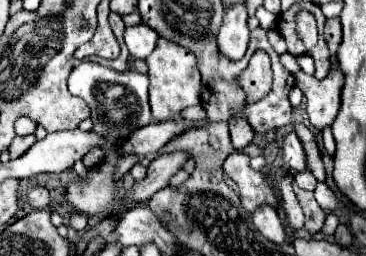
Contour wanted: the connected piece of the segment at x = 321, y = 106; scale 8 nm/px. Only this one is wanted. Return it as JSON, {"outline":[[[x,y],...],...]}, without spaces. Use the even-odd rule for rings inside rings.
{"outline":[[[332,57],[330,73],[318,81],[302,70],[294,75],[295,86],[306,97],[306,113],[316,129],[324,129],[332,125],[338,109],[340,109],[340,93],[344,85],[344,73],[340,73],[338,61]]]}

